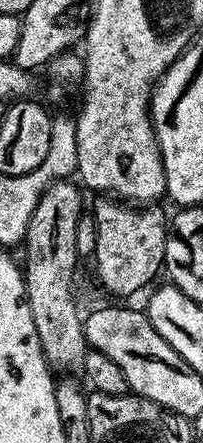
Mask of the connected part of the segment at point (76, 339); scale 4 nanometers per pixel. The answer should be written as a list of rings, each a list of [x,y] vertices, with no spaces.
[[[51,183],[42,193],[30,217],[23,242],[23,246],[28,247],[28,252],[22,258],[22,270],[30,317],[34,317],[34,329],[38,329],[44,360],[48,362],[49,368],[57,372],[60,370],[60,373],[79,372],[90,350],[88,338],[84,336],[82,311],[76,308],[76,295],[72,292],[72,270],[78,262],[74,233],[78,230],[78,221],[85,210],[84,199],[80,196],[81,188],[73,183]]]

